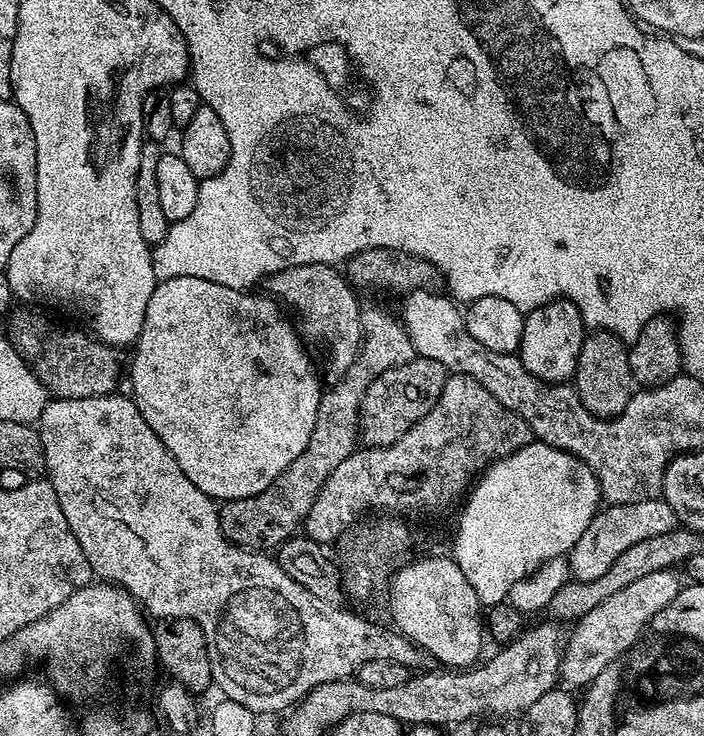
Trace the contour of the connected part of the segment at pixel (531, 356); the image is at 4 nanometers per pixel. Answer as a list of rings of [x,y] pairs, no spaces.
[[[551,300],[527,313],[522,326],[520,343],[520,361],[539,380],[546,384],[562,384],[573,379],[578,366],[579,348],[586,337],[586,325],[578,306],[565,300]]]

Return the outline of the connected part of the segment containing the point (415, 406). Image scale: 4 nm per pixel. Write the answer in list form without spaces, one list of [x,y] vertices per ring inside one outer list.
[[[417,356],[402,366],[394,366],[378,374],[378,378],[370,382],[362,398],[358,425],[359,443],[369,448],[385,448],[398,442],[398,438],[402,438],[402,434],[406,434],[410,426],[418,423],[432,409],[434,402],[438,402],[438,394],[442,394],[445,379],[442,362],[434,362],[425,356]]]

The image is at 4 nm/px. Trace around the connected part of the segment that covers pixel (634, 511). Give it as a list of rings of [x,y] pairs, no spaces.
[[[662,498],[601,507],[566,557],[569,573],[577,580],[600,578],[625,550],[630,550],[630,546],[646,538],[655,538],[657,534],[672,532],[677,526],[674,510],[670,510]]]

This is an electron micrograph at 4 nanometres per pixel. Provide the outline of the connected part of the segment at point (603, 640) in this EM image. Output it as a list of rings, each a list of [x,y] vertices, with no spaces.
[[[669,570],[646,574],[646,578],[638,578],[631,586],[618,590],[618,594],[606,598],[606,602],[594,606],[590,614],[575,621],[571,625],[572,633],[569,636],[567,633],[562,644],[560,680],[568,686],[587,686],[606,666],[619,661],[620,655],[643,634],[644,628],[646,632],[654,614],[658,614],[662,606],[670,606],[670,602],[678,598],[682,587],[678,573],[679,571]]]

